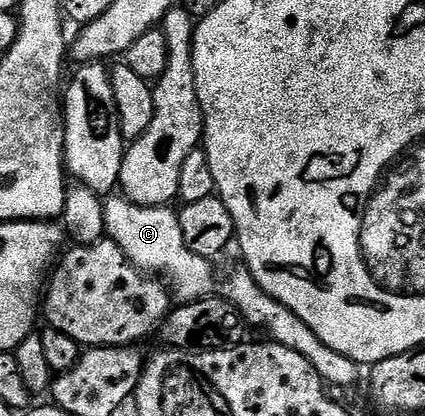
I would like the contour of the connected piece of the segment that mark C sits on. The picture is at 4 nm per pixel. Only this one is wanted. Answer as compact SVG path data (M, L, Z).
M124 196L106 197L104 203L106 235L119 244L119 248L123 248L138 270L160 276L175 294L177 289L178 296L185 302L196 302L198 298L208 298L214 293L214 263L210 259L195 256L195 252L187 248L176 209L169 206L140 206Z

